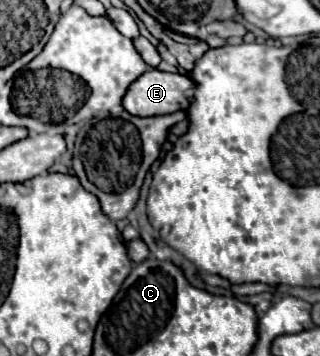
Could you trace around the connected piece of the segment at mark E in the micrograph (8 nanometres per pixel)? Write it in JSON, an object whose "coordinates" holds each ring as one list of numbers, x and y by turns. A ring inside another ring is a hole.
{"coordinates":[[149,69,139,75,131,87,127,87,127,95,123,95,123,107,137,117,183,111,189,107,187,91,193,87,195,83,187,75]]}

